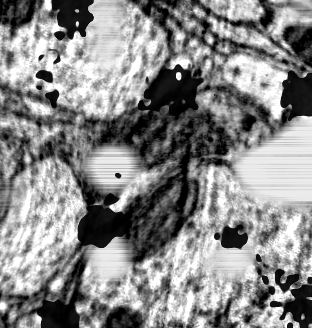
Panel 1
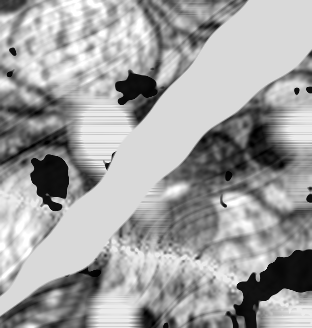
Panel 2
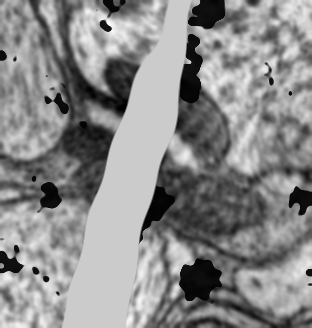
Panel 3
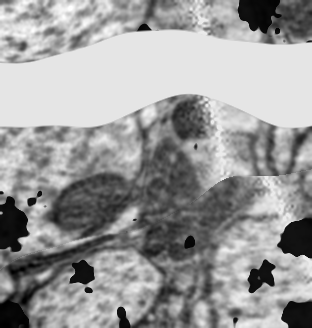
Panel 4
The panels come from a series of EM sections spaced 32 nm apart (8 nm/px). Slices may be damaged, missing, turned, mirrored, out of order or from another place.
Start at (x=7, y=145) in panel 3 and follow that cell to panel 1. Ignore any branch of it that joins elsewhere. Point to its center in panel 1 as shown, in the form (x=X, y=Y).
(x=48, y=216)

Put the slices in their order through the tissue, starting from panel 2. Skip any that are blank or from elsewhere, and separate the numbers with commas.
2, 4, 1, 3

